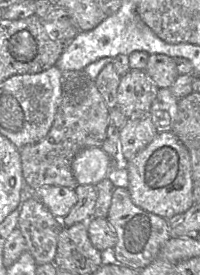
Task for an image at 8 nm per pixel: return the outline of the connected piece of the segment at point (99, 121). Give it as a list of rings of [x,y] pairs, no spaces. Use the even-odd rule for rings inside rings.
[[[87,74],[70,80],[70,90],[63,92],[53,124],[47,135],[38,142],[19,149],[22,176],[31,190],[44,186],[64,186],[75,189],[78,185],[71,164],[78,152],[89,147],[101,147],[109,126],[109,109],[94,81]]]

